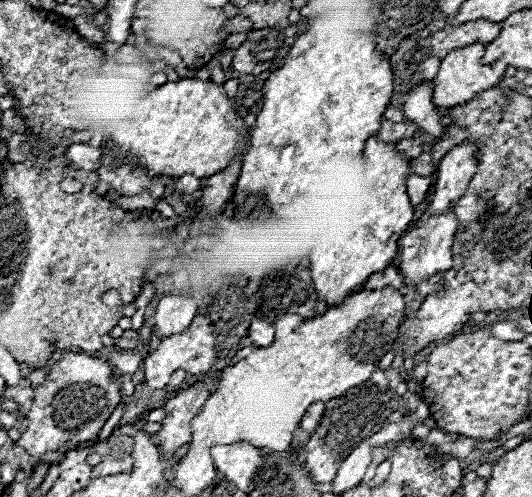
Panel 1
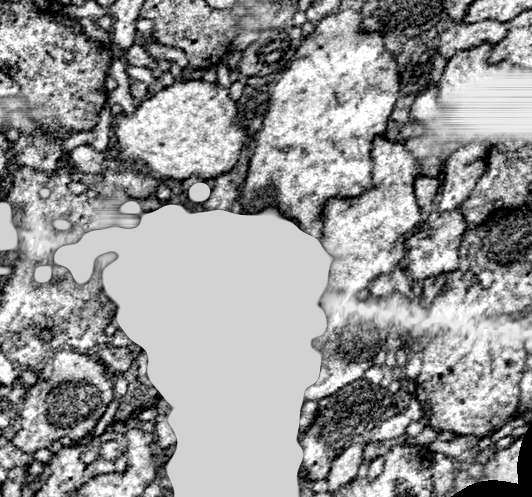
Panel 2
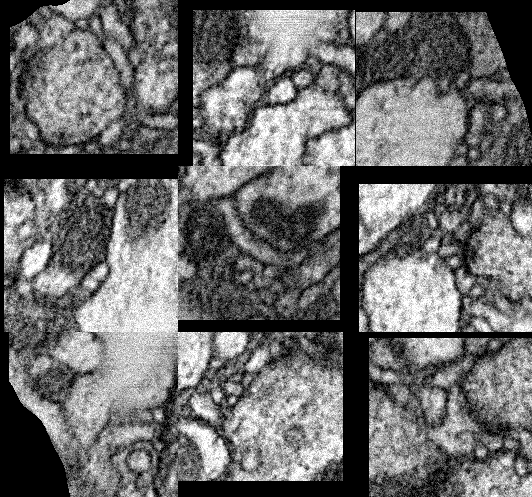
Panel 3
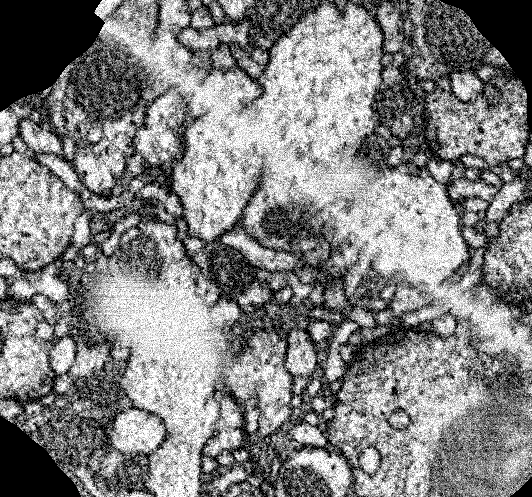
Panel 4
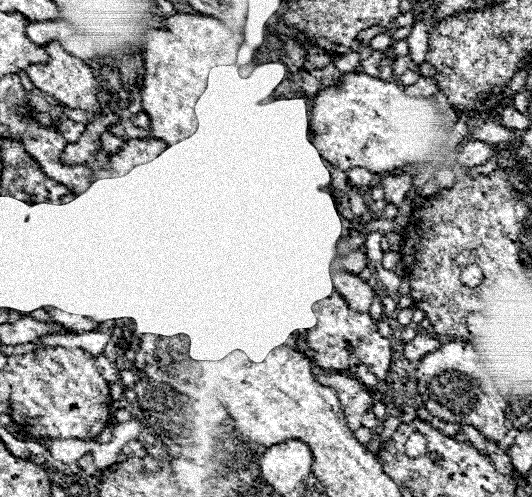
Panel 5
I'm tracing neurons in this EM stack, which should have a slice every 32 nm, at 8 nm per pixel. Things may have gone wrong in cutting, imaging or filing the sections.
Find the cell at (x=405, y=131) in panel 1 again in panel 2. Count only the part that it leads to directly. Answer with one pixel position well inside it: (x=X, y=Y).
(x=401, y=134)

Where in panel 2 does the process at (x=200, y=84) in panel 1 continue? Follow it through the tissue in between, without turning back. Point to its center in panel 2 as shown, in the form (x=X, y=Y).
(x=191, y=128)

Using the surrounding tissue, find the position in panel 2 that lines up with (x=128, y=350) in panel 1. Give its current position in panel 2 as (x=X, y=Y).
(x=121, y=349)

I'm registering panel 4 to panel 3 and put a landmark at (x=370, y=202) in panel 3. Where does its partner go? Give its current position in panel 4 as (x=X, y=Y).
(x=320, y=141)

